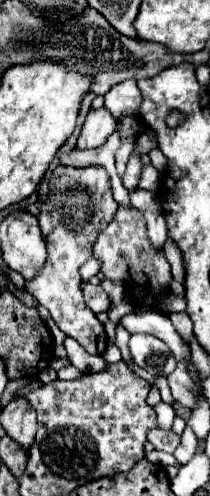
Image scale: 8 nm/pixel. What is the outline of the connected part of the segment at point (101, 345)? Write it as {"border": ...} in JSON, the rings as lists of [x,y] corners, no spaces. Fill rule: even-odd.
{"border":[[[92,169],[54,171],[50,179],[50,197],[48,201],[40,201],[42,213],[38,215],[40,229],[48,245],[48,259],[38,277],[26,281],[26,291],[32,293],[38,303],[50,311],[62,333],[74,337],[90,355],[102,355],[108,345],[108,339],[104,333],[104,325],[96,319],[92,309],[88,309],[82,299],[78,269],[84,261],[92,257],[92,245],[104,225],[112,221],[112,213],[116,213],[116,203],[112,199],[108,175],[94,171],[90,173],[92,177],[84,177],[88,175],[86,171]],[[70,171],[74,171],[74,175]]]}

